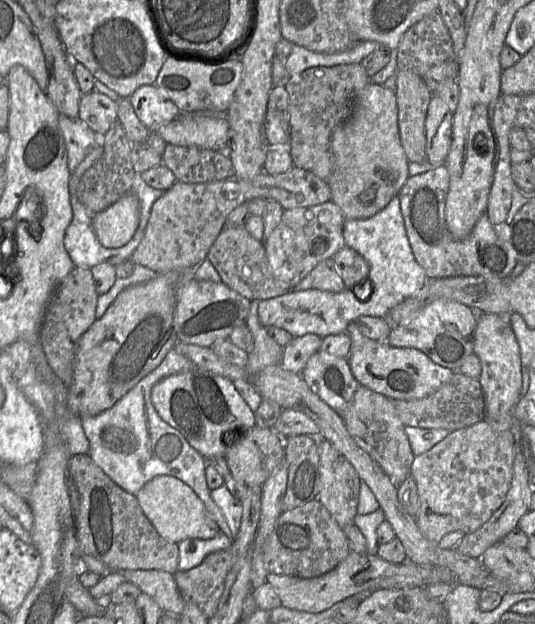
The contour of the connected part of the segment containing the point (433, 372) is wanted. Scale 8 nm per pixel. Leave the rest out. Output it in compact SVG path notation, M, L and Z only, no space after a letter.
M355 322L347 327L351 348L347 361L354 377L368 389L390 399L419 399L435 391L453 374L453 370L433 362L415 348L394 347L386 341L370 339L359 331Z

